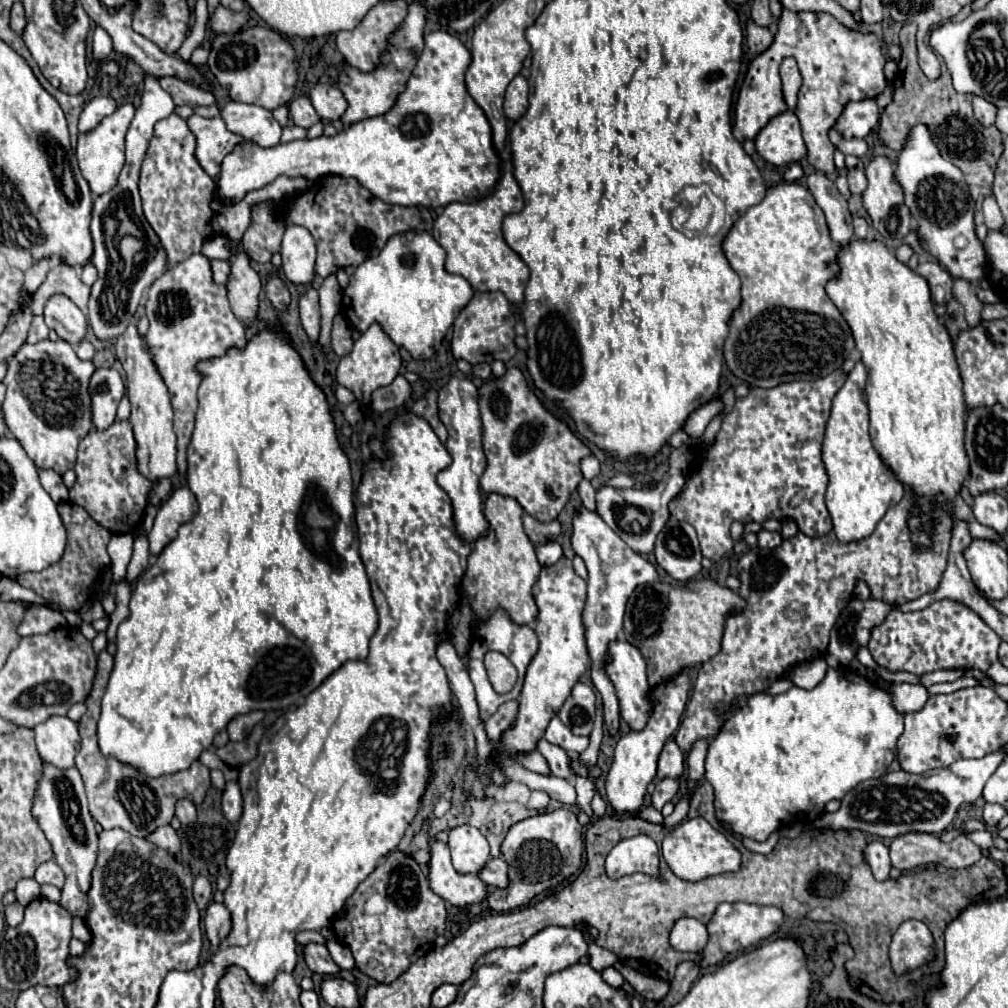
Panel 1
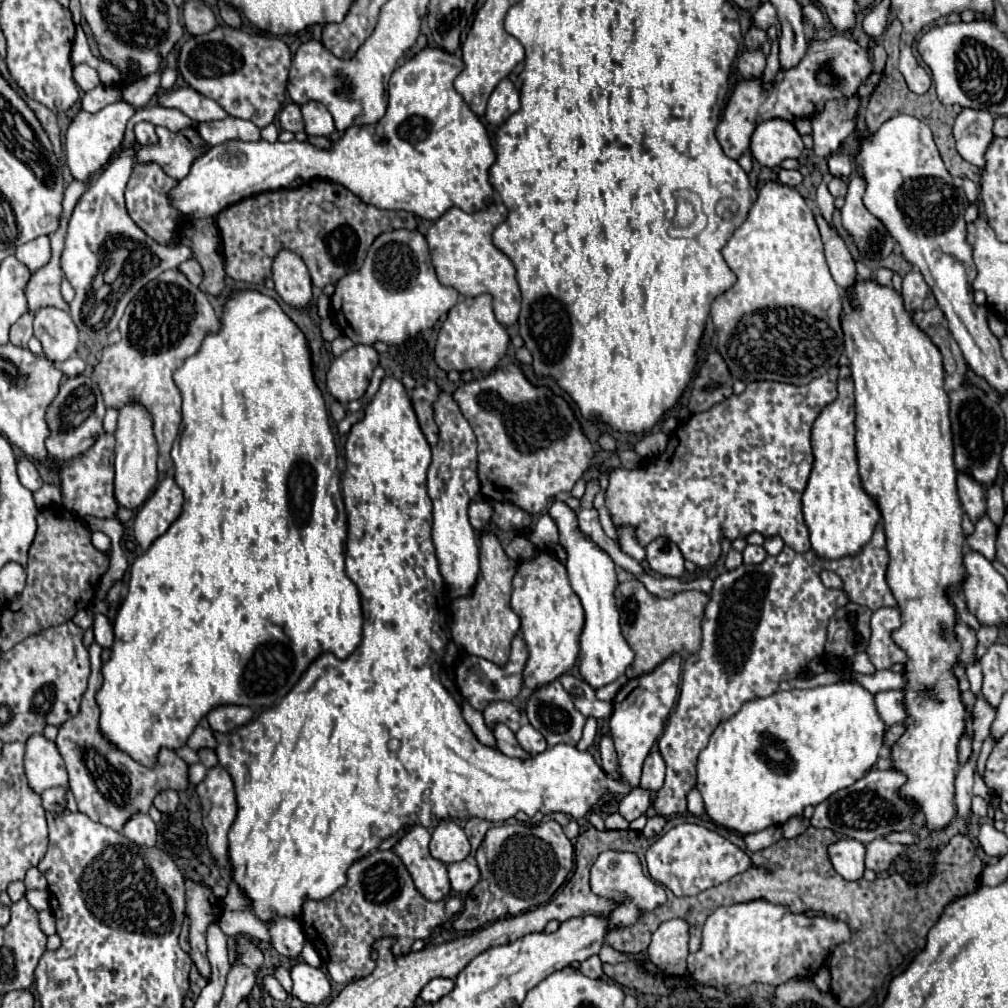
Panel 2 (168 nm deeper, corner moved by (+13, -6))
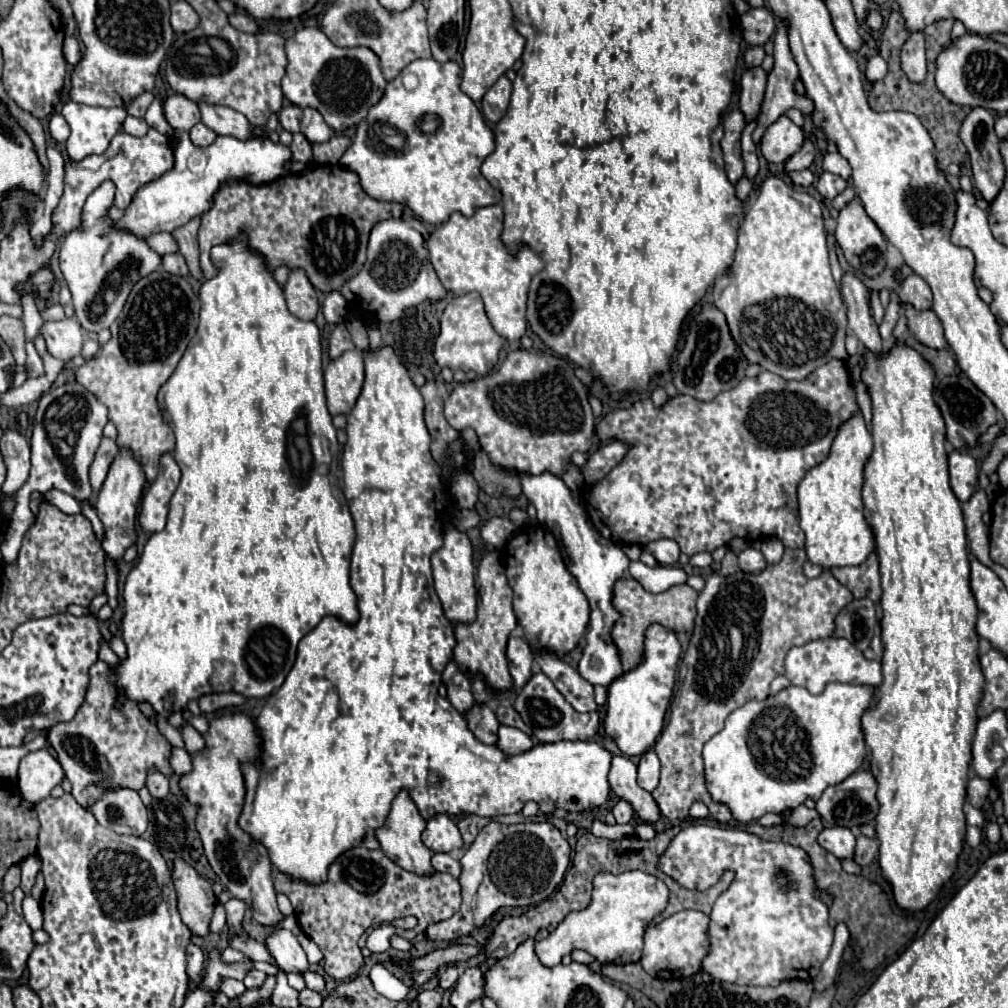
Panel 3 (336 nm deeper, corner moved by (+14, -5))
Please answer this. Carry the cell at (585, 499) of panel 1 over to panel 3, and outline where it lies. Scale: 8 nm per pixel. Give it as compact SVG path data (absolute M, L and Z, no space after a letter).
M631 562L629 572L647 592L663 592L669 586L687 582L687 572L679 566L649 568L643 562Z

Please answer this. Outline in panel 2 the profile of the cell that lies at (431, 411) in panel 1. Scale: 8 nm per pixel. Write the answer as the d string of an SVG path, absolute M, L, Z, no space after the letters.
M432 381L416 387L410 395L418 423L422 427L422 433L430 445L436 445L438 441L438 427L434 423L434 413L432 413L432 403L436 401L436 395L438 395L438 387Z

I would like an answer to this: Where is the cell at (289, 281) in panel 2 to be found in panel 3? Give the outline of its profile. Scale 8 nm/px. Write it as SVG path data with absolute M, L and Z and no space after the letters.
M291 270L289 280L285 284L285 298L293 316L301 320L313 320L317 316L317 294L303 270Z

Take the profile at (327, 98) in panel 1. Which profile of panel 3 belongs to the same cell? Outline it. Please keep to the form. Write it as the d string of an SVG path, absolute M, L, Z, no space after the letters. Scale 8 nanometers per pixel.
M305 108L301 118L301 132L311 144L327 142L333 136L333 130L325 124L323 116L315 108Z

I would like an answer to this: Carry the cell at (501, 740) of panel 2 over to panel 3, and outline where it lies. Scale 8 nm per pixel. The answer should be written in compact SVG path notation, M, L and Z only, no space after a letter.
M473 704L473 708L465 712L465 720L477 740L481 740L483 744L497 742L499 722L495 718L495 712L487 704Z

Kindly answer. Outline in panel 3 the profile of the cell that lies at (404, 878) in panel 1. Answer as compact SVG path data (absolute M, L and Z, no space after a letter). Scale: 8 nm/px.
M361 844L341 854L329 866L327 880L321 884L293 880L283 872L275 872L275 892L291 900L301 930L325 956L325 972L337 980L355 974L363 966L357 940L367 928L403 916L417 916L419 924L413 932L419 934L429 924L451 918L461 908L461 888L451 874L435 872L431 876L419 876L397 866L381 850L369 850Z

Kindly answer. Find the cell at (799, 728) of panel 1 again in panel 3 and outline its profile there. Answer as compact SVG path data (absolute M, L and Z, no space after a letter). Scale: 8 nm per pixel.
M833 682L823 694L815 696L801 686L789 686L765 700L749 700L745 706L731 712L725 728L713 736L703 748L705 782L715 802L727 804L733 818L753 822L767 812L781 814L787 808L797 808L805 798L817 800L827 786L843 782L857 772L865 760L865 740L861 732L861 716L873 702L871 686L853 686Z

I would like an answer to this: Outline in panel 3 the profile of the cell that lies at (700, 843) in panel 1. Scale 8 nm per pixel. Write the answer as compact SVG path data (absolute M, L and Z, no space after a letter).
M695 824L687 826L675 836L667 852L661 856L659 868L689 890L707 890L721 878L725 870L735 872L731 886L717 898L715 908L711 910L711 952L703 962L703 970L713 978L743 986L777 986L783 980L813 980L819 974L821 964L829 956L833 944L833 928L829 926L827 904L817 898L813 866L805 850L785 842L767 842L741 830Z

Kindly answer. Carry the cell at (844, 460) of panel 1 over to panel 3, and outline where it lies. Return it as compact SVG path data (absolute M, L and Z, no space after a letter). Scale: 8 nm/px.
M855 414L839 428L831 454L825 462L807 472L799 484L799 518L805 532L807 558L823 568L859 566L875 548L871 528L863 516L863 470L869 454L873 452L873 438L865 428L863 416Z

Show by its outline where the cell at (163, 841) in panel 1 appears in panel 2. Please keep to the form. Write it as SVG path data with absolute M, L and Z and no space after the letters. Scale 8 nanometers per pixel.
M138 813L134 815L122 829L122 835L142 847L154 847L156 845L156 825L154 821L144 815L144 813Z

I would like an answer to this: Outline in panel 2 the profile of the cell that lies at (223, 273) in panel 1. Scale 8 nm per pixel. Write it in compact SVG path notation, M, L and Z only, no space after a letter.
M188 259L184 261L180 267L178 267L192 285L200 285L202 283L202 267L198 267L198 261L196 259Z

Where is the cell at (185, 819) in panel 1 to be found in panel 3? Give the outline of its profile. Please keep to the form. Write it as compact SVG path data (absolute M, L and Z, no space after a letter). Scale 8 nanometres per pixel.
M149 770L149 774L147 774L147 784L145 784L145 786L149 788L151 796L157 798L157 800L161 800L161 798L165 798L165 796L169 794L167 776L161 774L159 770Z

